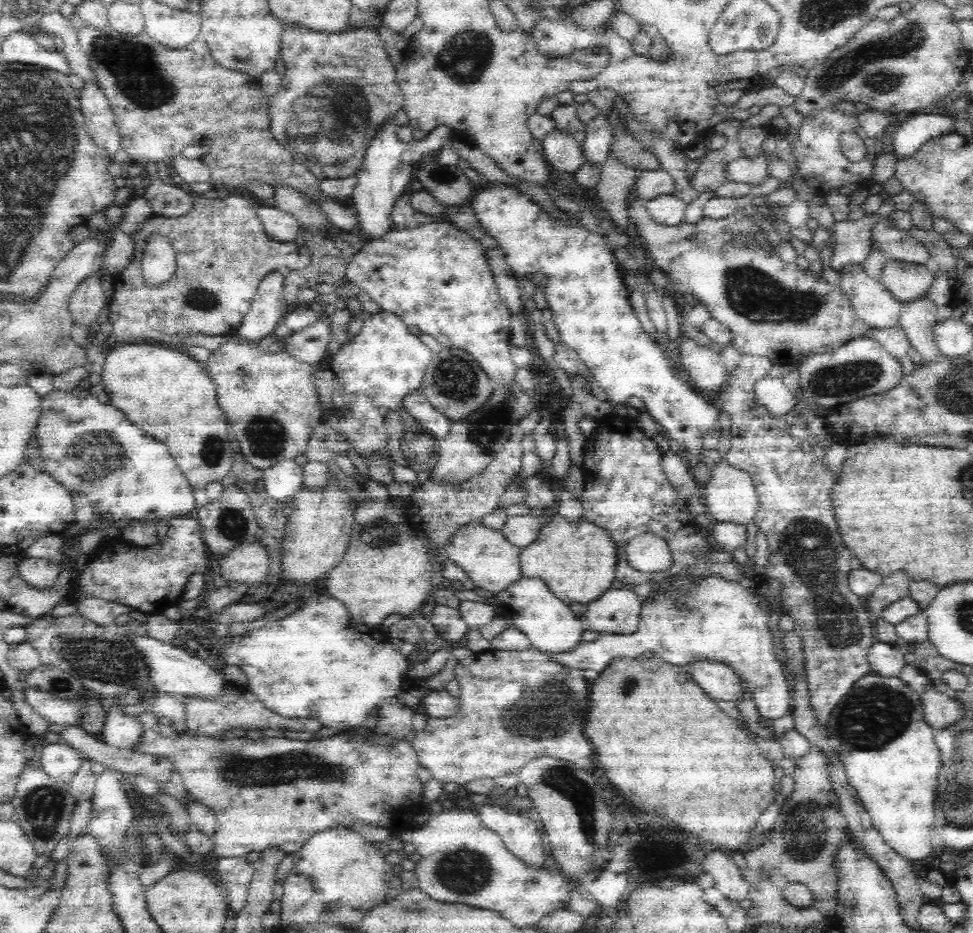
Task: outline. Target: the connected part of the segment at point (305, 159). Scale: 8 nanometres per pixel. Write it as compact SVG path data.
M284 23L280 50L285 65L282 86L274 96L267 97L272 137L290 150L293 157L304 164L315 178L355 180L362 168L362 153L376 132L403 110L396 67L390 61L380 34L368 28L330 33L310 30L298 23Z

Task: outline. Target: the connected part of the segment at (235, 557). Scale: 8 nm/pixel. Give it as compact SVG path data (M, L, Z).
M262 541L240 543L221 557L220 573L232 585L246 584L248 589L266 582L269 571L268 549Z

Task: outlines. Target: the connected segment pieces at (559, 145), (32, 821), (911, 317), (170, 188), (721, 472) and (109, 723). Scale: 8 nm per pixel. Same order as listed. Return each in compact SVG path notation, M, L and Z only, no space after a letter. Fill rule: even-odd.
M555 129L550 132L542 140L542 146L544 147L543 158L549 168L556 169L560 174L576 174L585 162L581 144L564 131Z
M29 763L22 770L10 801L15 810L14 819L34 845L37 856L49 856L58 840L68 836L77 800L70 792L69 783L52 780L36 763Z
M927 294L903 302L901 306L899 325L904 329L910 346L920 354L922 364L931 363L941 354L933 333L937 323L936 310Z
M150 172L151 184L145 189L145 199L156 215L178 218L190 212L194 195L184 187L164 184L156 172Z
M726 459L716 463L711 470L711 477L701 487L703 493L703 504L705 505L706 517L711 522L733 522L746 526L754 520L759 507L758 493L756 492L753 480L746 471L728 465Z
M118 696L105 700L106 719L102 730L102 740L116 749L135 750L137 744L142 740L142 723L138 721L137 715L127 714L126 705L114 702Z

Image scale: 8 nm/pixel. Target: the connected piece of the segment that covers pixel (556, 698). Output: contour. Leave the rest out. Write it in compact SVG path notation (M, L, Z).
M534 648L522 651L491 649L482 658L458 661L455 679L460 689L459 709L448 718L428 717L426 728L416 733L412 745L420 764L428 768L436 780L464 786L478 778L518 775L523 766L535 758L552 757L573 763L588 758L592 746L582 730L588 714L589 690L582 674L582 670L550 661L548 654Z

